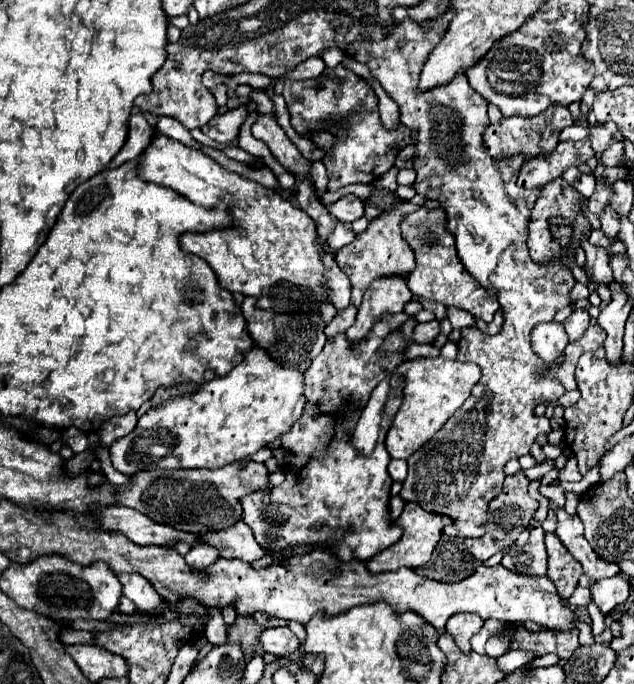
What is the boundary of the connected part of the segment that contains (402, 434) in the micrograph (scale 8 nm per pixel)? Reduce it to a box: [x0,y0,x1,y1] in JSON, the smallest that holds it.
[385,356,480,460]

